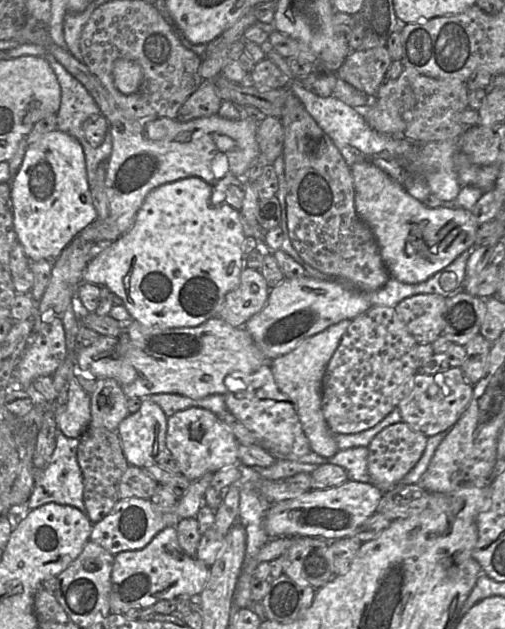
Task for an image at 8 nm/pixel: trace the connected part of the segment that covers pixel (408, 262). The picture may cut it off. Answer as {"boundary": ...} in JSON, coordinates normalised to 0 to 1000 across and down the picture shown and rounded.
{"boundary":[[[735,258],[705,259],[695,273],[705,339],[741,372],[774,440],[808,452],[838,448],[937,391],[949,358],[935,335],[879,328],[850,331]]]}

